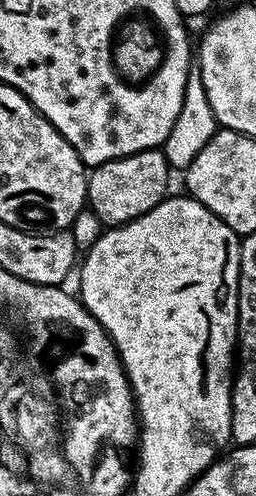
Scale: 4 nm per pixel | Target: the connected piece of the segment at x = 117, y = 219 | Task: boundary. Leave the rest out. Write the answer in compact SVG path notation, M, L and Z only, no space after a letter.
M164 150L140 151L122 159L112 159L92 168L87 175L87 207L106 228L120 227L143 217L166 198L171 168Z

